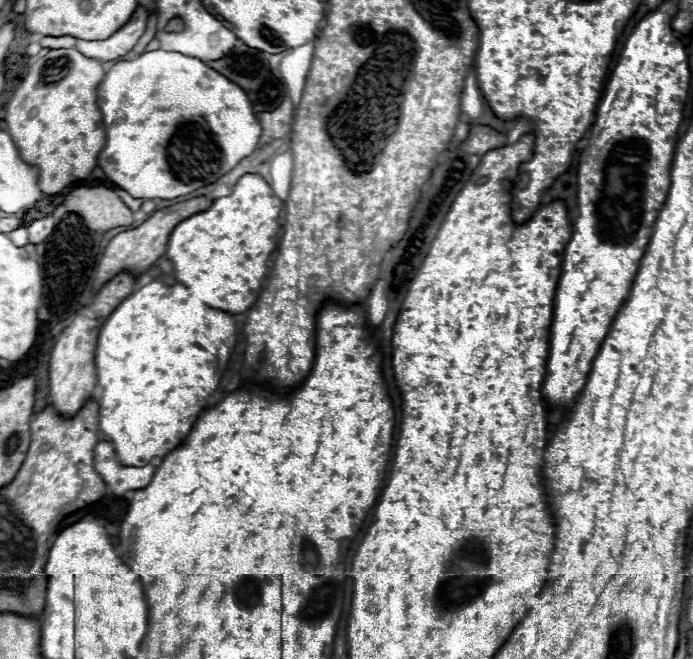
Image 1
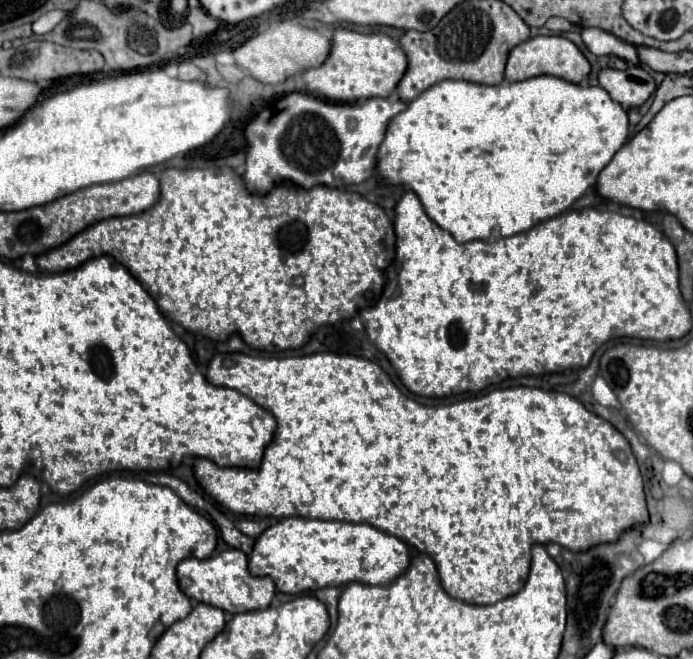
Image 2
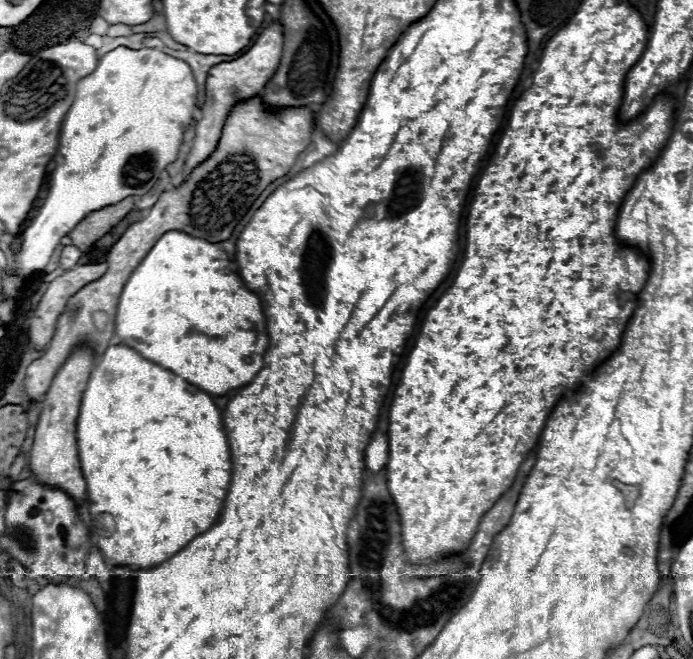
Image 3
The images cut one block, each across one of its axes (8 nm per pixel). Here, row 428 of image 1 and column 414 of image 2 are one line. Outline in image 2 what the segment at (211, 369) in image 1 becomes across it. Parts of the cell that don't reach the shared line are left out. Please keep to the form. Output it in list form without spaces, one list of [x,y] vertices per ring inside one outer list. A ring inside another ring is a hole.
[[[536,76],[536,78],[522,80],[522,82],[510,82],[510,84],[504,82],[500,86],[484,86],[484,84],[474,84],[474,82],[466,82],[466,80],[444,80],[444,82],[434,84],[426,92],[422,92],[416,100],[412,100],[408,104],[408,108],[402,114],[398,114],[396,118],[390,120],[388,130],[386,130],[386,138],[378,150],[376,174],[380,176],[380,180],[384,184],[410,186],[410,190],[414,190],[418,194],[426,214],[440,228],[450,232],[458,242],[490,240],[494,232],[498,232],[500,236],[514,236],[518,232],[526,232],[528,228],[540,224],[542,220],[562,214],[564,210],[568,210],[572,206],[572,202],[576,202],[580,196],[584,196],[584,192],[596,184],[598,174],[610,164],[614,154],[624,146],[624,142],[628,138],[628,124],[630,124],[628,112],[620,104],[616,104],[608,96],[608,92],[604,92],[604,88],[600,88],[600,86],[580,86],[580,84],[572,84],[572,82],[566,82],[556,76]]]

